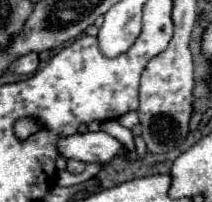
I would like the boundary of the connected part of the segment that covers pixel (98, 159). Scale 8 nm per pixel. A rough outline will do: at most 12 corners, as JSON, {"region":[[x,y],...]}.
{"region":[[105,131],[75,133],[59,153],[83,163],[109,163],[123,143]]}

